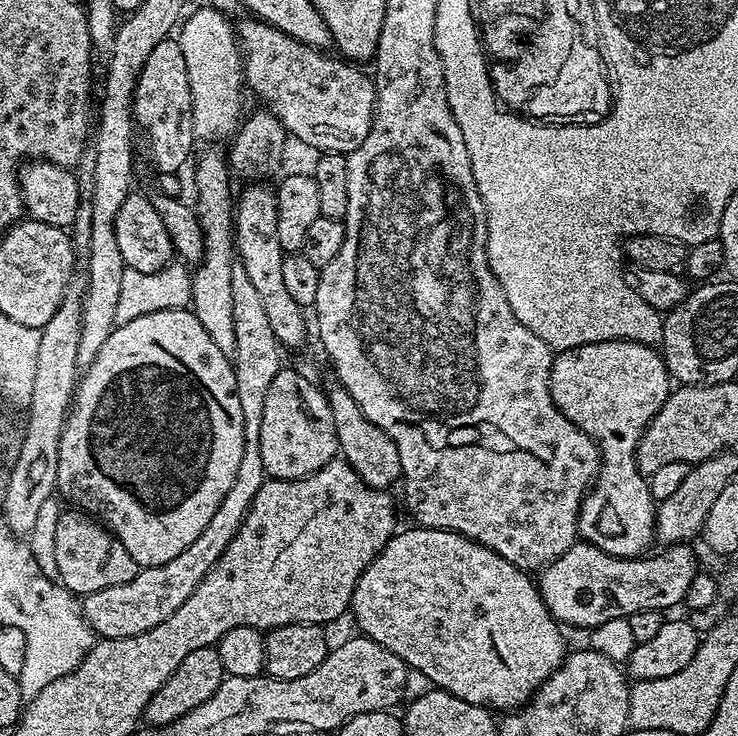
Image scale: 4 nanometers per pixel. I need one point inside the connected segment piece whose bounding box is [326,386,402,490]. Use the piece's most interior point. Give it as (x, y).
(366, 448)

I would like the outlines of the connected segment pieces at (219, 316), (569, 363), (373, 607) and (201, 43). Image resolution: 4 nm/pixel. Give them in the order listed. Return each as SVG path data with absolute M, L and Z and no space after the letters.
M208 146L196 164L196 217L202 226L204 256L198 270L191 273L192 301L190 311L202 322L202 330L210 334L214 346L226 357L234 354L234 314L232 313L232 265L234 263L234 192L227 155L216 146Z
M607 340L606 342L590 342L582 346L574 346L557 351L552 357L552 369L550 370L550 394L554 398L554 406L558 406L558 410L562 410L562 414L566 414L566 418L570 418L570 422L574 422L574 426L578 426L583 432L596 443L596 447L600 450L600 470L595 480L592 481L591 488L584 494L584 500L580 504L580 513L576 519L576 531L579 539L585 544L593 544L598 546L598 550L602 550L611 556L622 556L625 558L639 558L653 547L654 537L656 534L656 509L657 501L652 499L648 482L645 476L638 470L636 465L636 447L642 438L642 434L646 430L646 426L654 418L654 414L658 414L658 410L662 410L662 406L666 402L670 391L670 377L668 368L664 364L663 355L653 345L639 344L633 340Z
M411 527L405 532L404 529L397 531L396 535L388 541L388 545L376 555L374 562L370 562L370 566L366 566L366 570L358 578L352 591L352 607L350 609L350 616L356 619L356 624L360 627L357 629L374 642L385 644L391 652L398 654L398 658L402 658L408 663L409 669L413 673L421 672L432 683L429 685L435 686L439 691L449 692L466 702L489 710L497 710L496 708L515 710L524 707L530 697L542 686L542 682L546 682L546 678L550 678L550 674L554 674L560 669L560 663L563 662L566 655L564 636L560 633L561 625L552 617L546 602L540 596L537 581L533 577L531 580L528 577L531 575L525 569L514 566L514 562L506 562L506 558L502 558L502 554L494 554L494 550L490 550L462 534L447 532L441 528Z
M200 8L190 16L179 25L178 39L186 57L186 74L190 74L192 121L201 141L216 142L219 136L231 137L242 120L240 95L246 92L244 57L237 29L218 9Z

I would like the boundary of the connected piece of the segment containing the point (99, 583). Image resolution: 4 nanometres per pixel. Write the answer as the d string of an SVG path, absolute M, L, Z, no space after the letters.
M79 510L61 511L58 530L54 533L54 555L58 561L59 583L80 598L108 586L130 582L141 570L134 558L130 558L126 546L105 525Z

